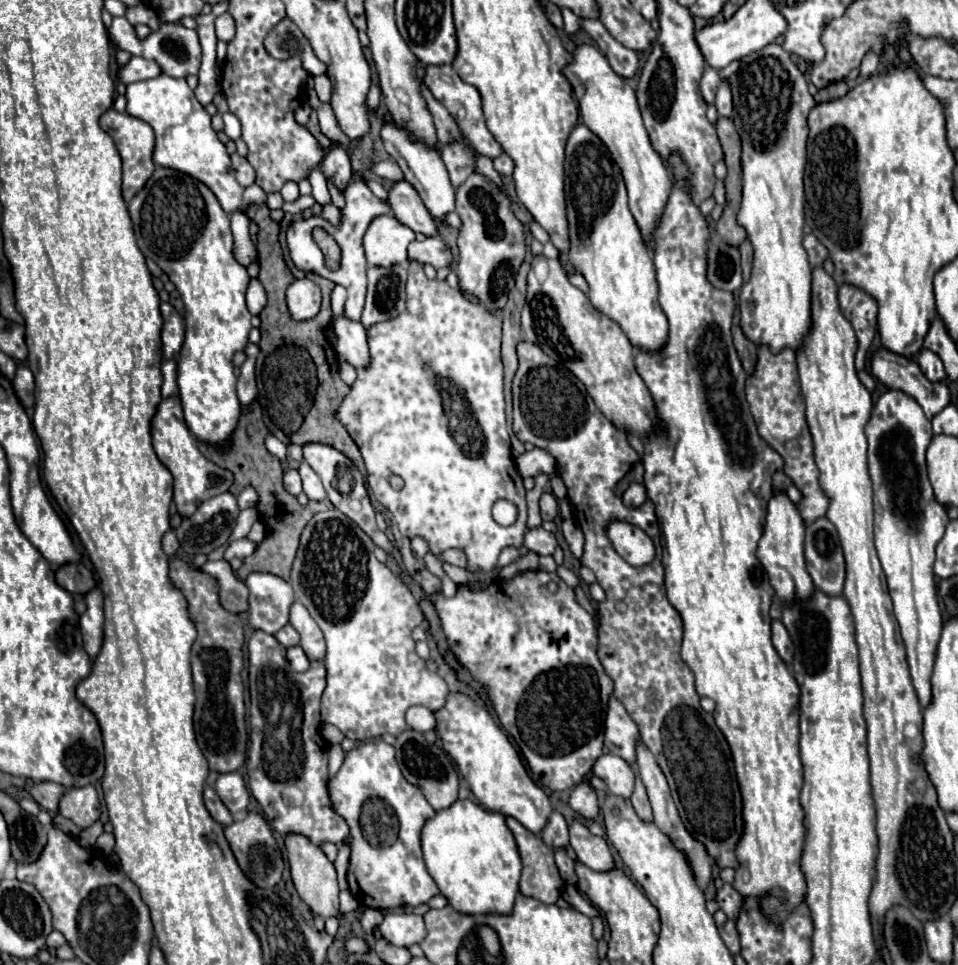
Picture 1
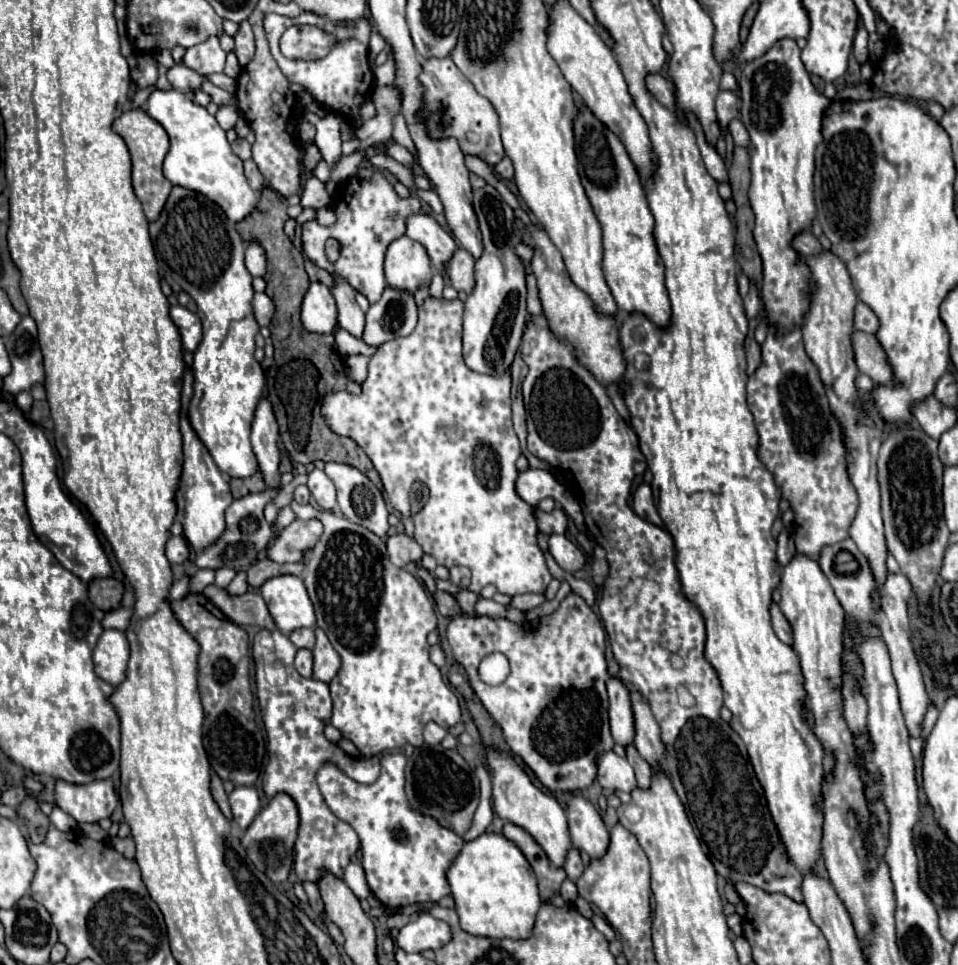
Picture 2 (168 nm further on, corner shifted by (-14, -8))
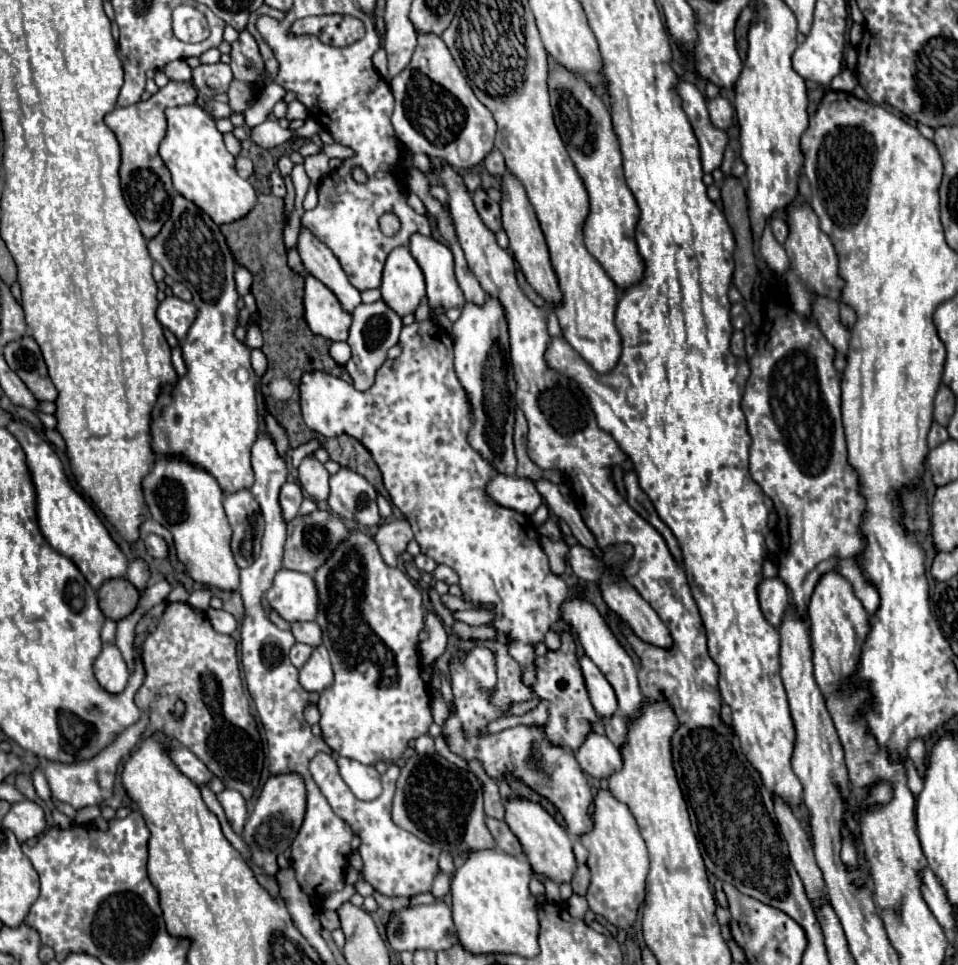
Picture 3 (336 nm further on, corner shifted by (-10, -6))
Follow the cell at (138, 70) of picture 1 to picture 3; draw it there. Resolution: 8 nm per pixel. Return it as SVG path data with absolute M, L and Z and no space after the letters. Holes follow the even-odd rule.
M226 63L216 65L200 65L192 71L192 83L198 89L200 95L214 97L228 91L228 85L232 83L232 71Z

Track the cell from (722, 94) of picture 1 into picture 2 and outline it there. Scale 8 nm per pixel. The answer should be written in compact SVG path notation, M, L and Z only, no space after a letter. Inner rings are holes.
M732 119L728 127L730 127L730 133L732 133L732 137L734 137L734 143L736 143L736 145L742 145L742 147L748 147L750 137L748 137L748 131L746 131L744 123L742 123L740 119Z

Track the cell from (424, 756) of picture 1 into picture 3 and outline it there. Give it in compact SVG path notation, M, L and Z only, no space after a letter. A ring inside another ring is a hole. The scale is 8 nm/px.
M438 753L432 757L414 755L406 761L398 779L392 819L402 829L436 845L440 851L448 851L452 857L464 857L466 853L482 849L496 849L496 843L484 823L484 803L478 781L472 773L458 769Z

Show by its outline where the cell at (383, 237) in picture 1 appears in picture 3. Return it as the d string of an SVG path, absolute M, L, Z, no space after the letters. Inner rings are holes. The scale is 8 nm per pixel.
M396 247L384 265L382 301L400 317L414 313L426 295L422 269L410 255L408 247Z

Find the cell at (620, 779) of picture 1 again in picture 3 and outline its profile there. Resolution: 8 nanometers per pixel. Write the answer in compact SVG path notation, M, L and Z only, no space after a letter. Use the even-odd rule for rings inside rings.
M594 731L586 735L584 743L576 751L576 759L582 771L596 779L610 777L610 771L618 771L618 767L622 767L618 747L610 739L606 739L606 735L598 735Z

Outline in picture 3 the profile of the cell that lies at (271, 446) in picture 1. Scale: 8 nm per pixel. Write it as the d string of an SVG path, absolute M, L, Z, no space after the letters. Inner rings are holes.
M350 531L350 537L340 543L340 547L334 551L334 555L314 573L314 581L318 587L318 595L320 595L320 609L318 609L318 617L316 623L322 629L322 643L330 653L330 661L332 661L332 669L334 669L334 683L332 687L328 687L326 691L320 693L318 699L318 709L320 709L320 729L322 729L322 737L326 741L326 745L336 751L342 757L348 759L356 759L364 765L376 765L378 761L386 761L386 763L394 763L402 757L404 749L408 747L408 741L426 735L428 733L428 725L432 723L432 713L430 713L430 693L428 693L428 685L422 681L420 677L420 659L418 659L418 633L424 627L424 611L422 611L422 595L420 591L410 583L408 575L400 569L388 567L378 551L378 545L374 543L372 537L360 533L360 531Z

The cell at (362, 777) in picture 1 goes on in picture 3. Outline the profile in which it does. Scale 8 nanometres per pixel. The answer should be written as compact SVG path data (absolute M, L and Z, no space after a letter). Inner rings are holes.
M318 753L310 761L310 773L314 781L318 783L320 791L324 793L324 797L328 799L334 813L342 817L356 835L360 835L362 845L358 851L364 861L364 877L376 891L388 897L414 897L418 893L432 889L434 873L438 873L438 857L440 857L438 847L432 847L430 843L422 843L416 835L410 835L408 831L398 827L390 817L392 797L394 797L396 781L400 775L400 769L394 763L390 763L388 771L382 775L384 791L374 801L358 801L354 797L354 793L342 781L338 773L338 765L332 759L332 755Z

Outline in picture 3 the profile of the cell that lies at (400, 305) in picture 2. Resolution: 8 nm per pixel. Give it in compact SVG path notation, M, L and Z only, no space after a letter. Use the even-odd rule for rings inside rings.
M376 301L376 303L360 303L354 311L352 311L352 327L350 327L350 337L348 337L348 345L352 347L352 357L346 363L346 369L350 373L350 377L354 379L354 387L358 391L366 391L374 385L374 375L376 371L384 365L386 361L386 353L392 345L398 343L398 335L402 331L402 319L390 311L390 307L386 307L386 303Z

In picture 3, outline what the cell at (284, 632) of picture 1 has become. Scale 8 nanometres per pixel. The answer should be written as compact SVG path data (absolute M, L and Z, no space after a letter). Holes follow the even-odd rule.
M314 621L292 623L292 635L296 637L296 641L306 643L310 647L318 647L322 643L322 631L320 631L318 623L314 623Z

